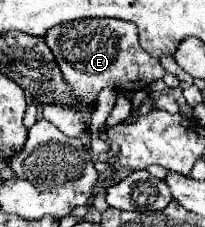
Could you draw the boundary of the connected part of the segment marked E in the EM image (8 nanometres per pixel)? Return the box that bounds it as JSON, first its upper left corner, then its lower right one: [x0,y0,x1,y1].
[46,18,166,102]

